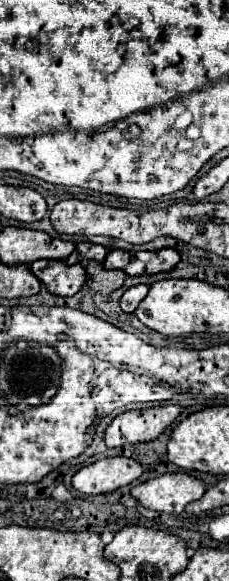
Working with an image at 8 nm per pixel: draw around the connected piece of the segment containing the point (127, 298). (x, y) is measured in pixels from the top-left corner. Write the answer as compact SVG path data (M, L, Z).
M139 284L139 286L133 286L133 288L125 290L125 294L121 296L121 310L129 312L129 314L135 312L135 308L147 296L147 292L149 292L149 286L145 286L145 284Z

